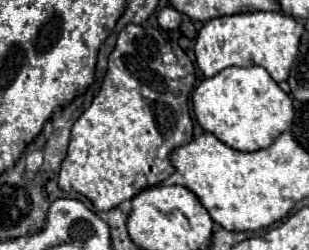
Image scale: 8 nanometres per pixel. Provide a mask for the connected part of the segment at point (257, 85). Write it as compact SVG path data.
M227 67L199 83L193 93L193 111L199 125L237 151L267 149L293 125L291 97L271 79L263 67Z

